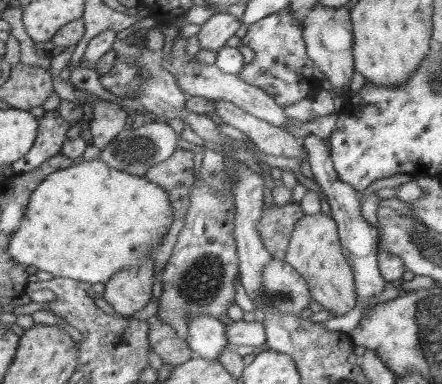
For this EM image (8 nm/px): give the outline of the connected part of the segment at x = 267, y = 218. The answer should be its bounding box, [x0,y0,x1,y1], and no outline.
[257,200,304,261]

